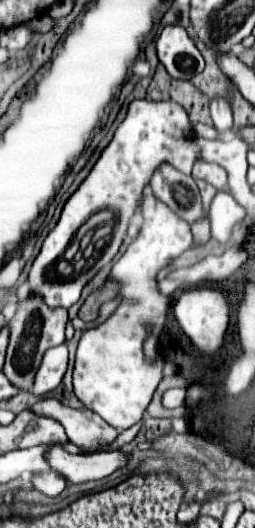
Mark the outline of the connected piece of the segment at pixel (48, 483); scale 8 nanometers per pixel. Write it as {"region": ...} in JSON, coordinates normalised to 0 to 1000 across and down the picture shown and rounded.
{"region":[[[176,896],[169,903],[129,903],[129,922],[184,941],[231,941],[255,930],[263,911],[224,896]]]}

